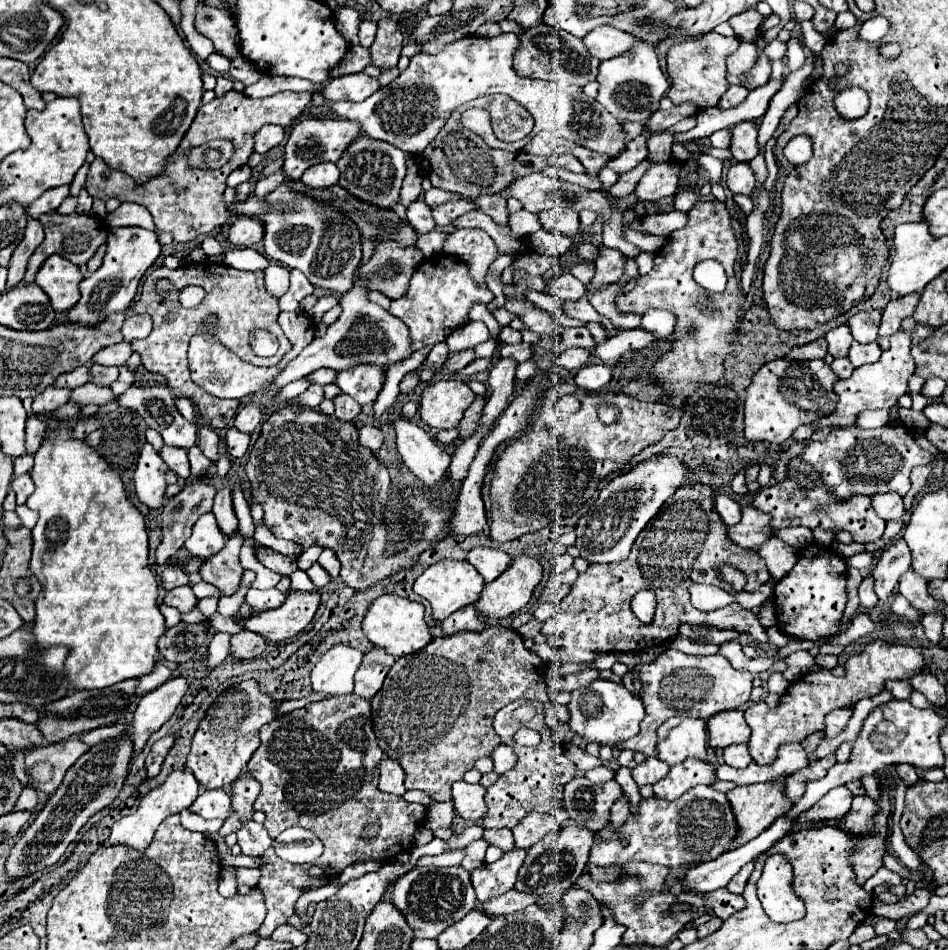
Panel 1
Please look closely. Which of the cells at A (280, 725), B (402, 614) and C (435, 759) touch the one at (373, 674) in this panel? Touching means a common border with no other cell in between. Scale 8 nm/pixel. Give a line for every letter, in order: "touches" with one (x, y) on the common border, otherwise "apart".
A: touches (361, 697)
B: touches (386, 651)
C: touches (384, 680)

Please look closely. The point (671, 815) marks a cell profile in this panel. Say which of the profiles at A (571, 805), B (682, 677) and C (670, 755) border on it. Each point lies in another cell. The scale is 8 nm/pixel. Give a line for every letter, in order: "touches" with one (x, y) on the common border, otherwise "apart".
A: touches (602, 828)
B: apart
C: apart

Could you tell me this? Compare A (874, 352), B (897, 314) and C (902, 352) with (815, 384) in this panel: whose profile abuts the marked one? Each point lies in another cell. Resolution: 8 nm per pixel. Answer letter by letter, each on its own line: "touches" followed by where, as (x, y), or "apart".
A: apart
B: apart
C: touches (835, 405)

